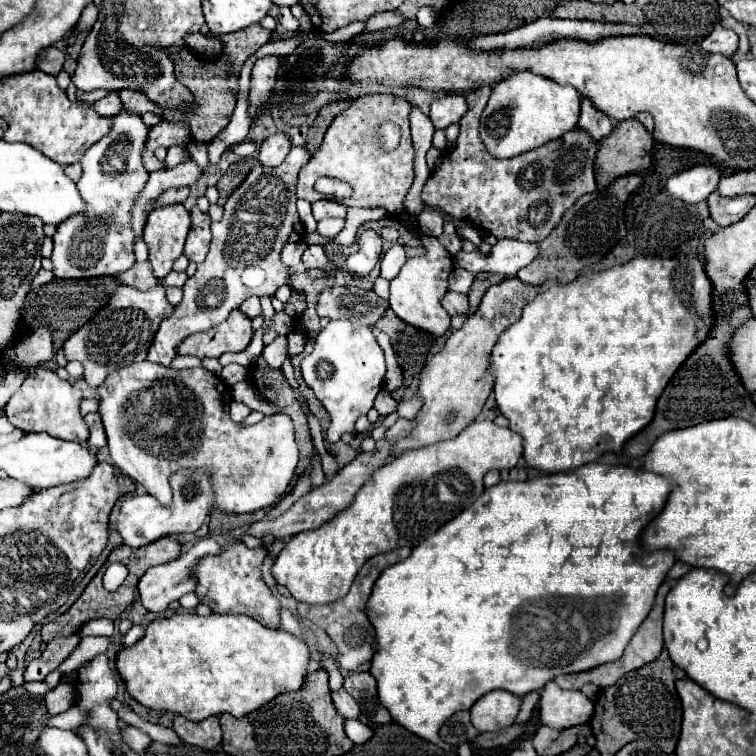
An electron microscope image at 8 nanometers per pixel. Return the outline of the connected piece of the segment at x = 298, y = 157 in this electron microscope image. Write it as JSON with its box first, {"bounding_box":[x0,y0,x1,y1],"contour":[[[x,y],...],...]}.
{"bounding_box":[148,147,310,365],"contour":[[[292,147],[278,167],[254,165],[248,177],[234,189],[224,205],[224,217],[212,223],[210,251],[198,271],[184,285],[184,299],[174,307],[174,315],[166,317],[158,327],[148,361],[170,365],[176,357],[176,345],[192,333],[202,333],[226,321],[226,317],[252,295],[274,297],[274,291],[288,283],[290,269],[280,261],[282,247],[304,239],[306,229],[296,213],[296,179],[302,165],[310,159],[304,147]]]}

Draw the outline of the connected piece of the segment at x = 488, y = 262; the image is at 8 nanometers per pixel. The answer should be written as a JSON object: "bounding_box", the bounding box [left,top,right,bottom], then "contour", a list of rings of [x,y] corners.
{"bounding_box":[454,239,538,277],"contour":[[[500,239],[488,255],[460,251],[454,255],[454,265],[470,273],[498,273],[502,277],[516,277],[516,273],[534,261],[538,255],[536,243],[522,243],[516,239]]]}

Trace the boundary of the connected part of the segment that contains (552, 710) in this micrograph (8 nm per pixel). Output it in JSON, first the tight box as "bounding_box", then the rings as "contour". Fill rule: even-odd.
{"bounding_box":[540,681,594,729],"contour":[[[550,681],[540,691],[540,723],[552,729],[568,729],[584,725],[594,713],[592,701],[580,691],[560,689]]]}

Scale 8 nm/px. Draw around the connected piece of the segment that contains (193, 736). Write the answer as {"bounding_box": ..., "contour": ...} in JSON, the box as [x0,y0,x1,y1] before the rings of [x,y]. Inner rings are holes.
{"bounding_box":[172,715,222,749],"contour":[[[176,715],[172,729],[180,737],[182,743],[196,745],[202,749],[216,749],[222,743],[222,731],[220,731],[218,717],[208,717],[200,723],[194,723],[182,715]]]}

